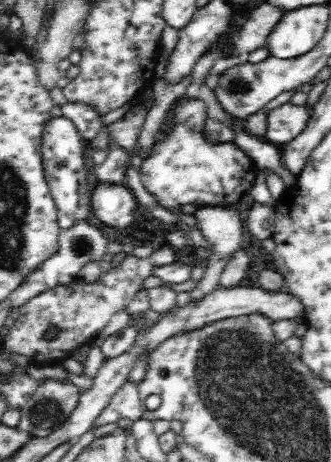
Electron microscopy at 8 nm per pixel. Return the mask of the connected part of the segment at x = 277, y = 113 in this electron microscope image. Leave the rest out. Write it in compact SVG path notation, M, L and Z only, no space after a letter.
M285 103L270 110L267 113L267 130L262 139L280 147L291 142L295 136L303 132L303 128L309 120L310 110L311 108L293 103Z

